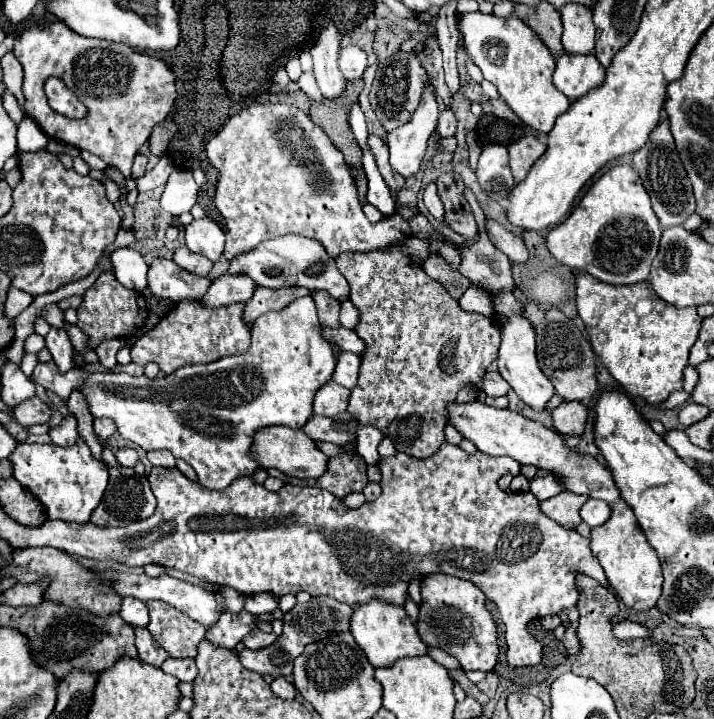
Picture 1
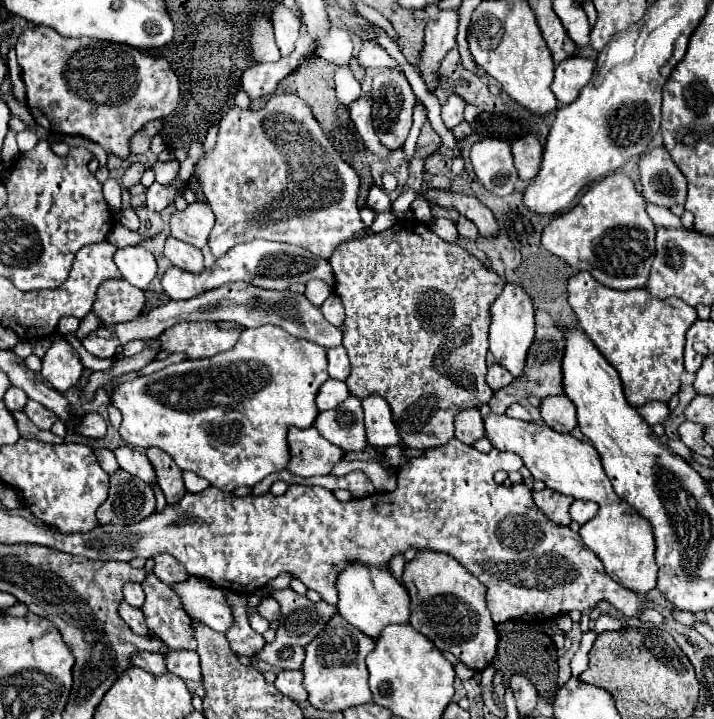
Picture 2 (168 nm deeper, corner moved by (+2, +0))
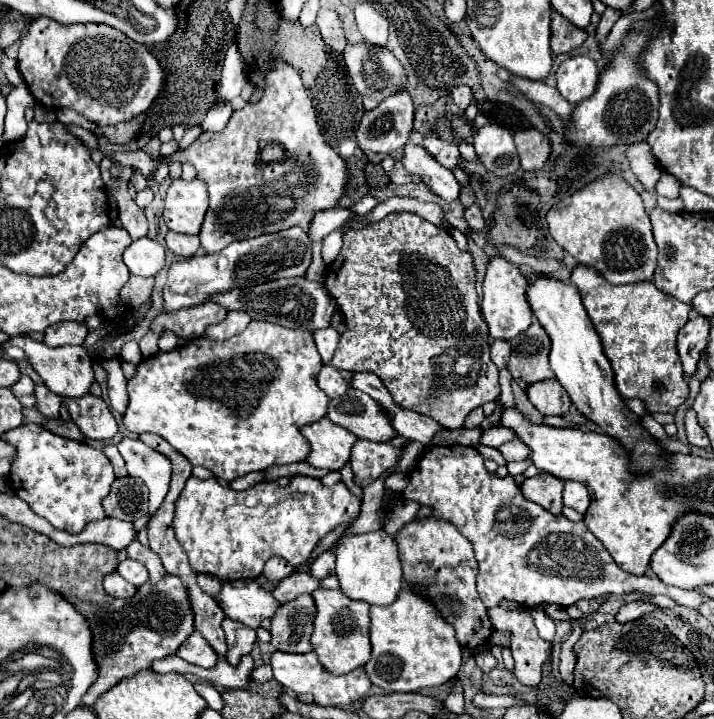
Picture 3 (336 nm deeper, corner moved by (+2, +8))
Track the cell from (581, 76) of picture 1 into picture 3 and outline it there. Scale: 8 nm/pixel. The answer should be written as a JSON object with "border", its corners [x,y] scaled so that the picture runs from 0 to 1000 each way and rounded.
{"border":[[[801,78],[790,83],[779,100],[782,125],[798,145],[807,145],[829,134],[838,103],[840,103],[840,95],[829,81]]]}

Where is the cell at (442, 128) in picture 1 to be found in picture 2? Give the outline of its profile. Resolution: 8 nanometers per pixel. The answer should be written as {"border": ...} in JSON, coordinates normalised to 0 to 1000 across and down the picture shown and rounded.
{"border":[[[641,131],[627,134],[625,145],[619,147],[619,167],[622,167],[622,172],[625,172],[627,178],[636,178],[639,172],[644,172],[644,170],[650,167],[650,164],[647,164],[650,150],[653,150],[653,139],[650,139],[650,136],[644,136]]]}

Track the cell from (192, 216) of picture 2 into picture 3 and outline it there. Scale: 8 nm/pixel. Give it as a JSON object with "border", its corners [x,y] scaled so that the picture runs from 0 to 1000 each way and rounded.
{"border":[[[244,250],[232,267],[230,303],[244,323],[277,325],[291,292],[291,264],[283,250]]]}

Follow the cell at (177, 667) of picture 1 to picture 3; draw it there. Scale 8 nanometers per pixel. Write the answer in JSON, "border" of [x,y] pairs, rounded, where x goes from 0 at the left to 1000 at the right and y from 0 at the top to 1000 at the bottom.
{"border":[[[269,879],[258,896],[246,904],[246,910],[266,921],[266,924],[275,924],[275,926],[283,926],[283,929],[297,929],[305,918],[305,912],[300,910],[300,904],[291,898],[291,893],[277,882],[277,879]]]}

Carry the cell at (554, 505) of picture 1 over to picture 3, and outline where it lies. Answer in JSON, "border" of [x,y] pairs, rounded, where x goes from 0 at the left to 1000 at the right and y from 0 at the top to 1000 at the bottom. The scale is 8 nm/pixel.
{"border":[[[759,656],[748,665],[737,665],[728,679],[739,695],[756,701],[773,715],[787,715],[787,707],[790,707],[790,698],[787,698],[790,676],[787,673],[790,670],[782,668],[779,662]]]}

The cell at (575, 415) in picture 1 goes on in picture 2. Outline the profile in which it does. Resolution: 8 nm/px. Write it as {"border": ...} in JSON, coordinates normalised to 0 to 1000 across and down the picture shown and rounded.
{"border":[[[787,548],[787,551],[768,551],[756,559],[756,579],[779,601],[796,604],[807,595],[807,567],[804,562]]]}

